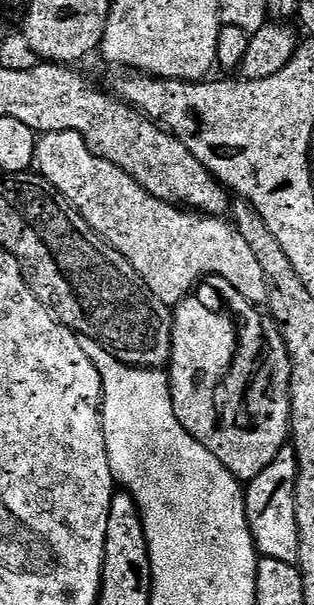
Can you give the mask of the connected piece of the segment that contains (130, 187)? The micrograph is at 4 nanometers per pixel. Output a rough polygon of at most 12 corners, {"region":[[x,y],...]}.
{"region":[[77,132],[38,173],[169,308],[208,276],[256,304],[230,221],[157,200]]}

